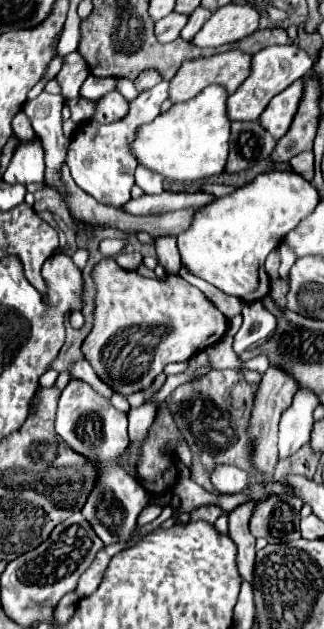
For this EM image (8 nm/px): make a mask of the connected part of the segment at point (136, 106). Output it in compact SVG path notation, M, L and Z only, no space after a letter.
M162 81L152 89L144 91L132 103L130 113L124 119L114 121L110 125L102 125L96 121L80 125L80 129L76 131L70 143L66 165L70 167L72 179L82 191L86 191L98 203L112 205L112 207L124 207L130 201L130 189L134 185L134 169L138 161L136 157L132 157L128 145L132 143L132 137L136 137L136 129L140 125L146 125L160 115L160 107L168 99L168 95L169 81Z

